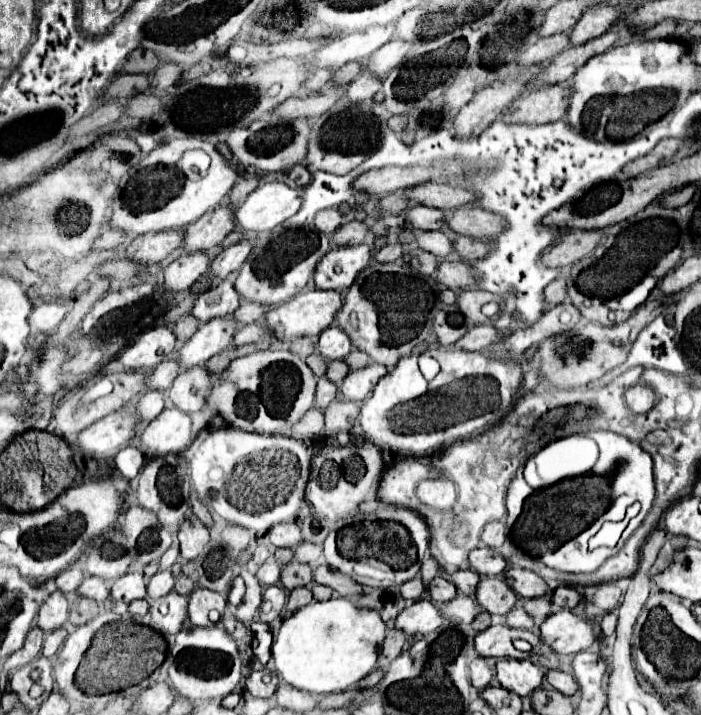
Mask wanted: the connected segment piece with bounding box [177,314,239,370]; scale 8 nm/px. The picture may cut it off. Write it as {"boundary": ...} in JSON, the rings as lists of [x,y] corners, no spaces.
{"boundary":[[[231,314],[205,322],[177,352],[181,370],[205,364],[209,358],[223,352],[227,346],[233,344],[233,336],[237,334],[237,330],[239,322]]]}

